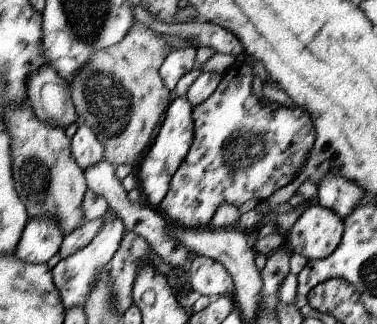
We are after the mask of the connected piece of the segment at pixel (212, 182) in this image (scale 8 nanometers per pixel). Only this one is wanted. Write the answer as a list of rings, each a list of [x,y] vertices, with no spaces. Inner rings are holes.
[[[242,56],[237,58],[236,61],[232,63],[232,67],[221,75],[221,81],[216,92],[212,93],[212,96],[208,97],[207,101],[204,101],[204,103],[193,109],[192,118],[195,129],[192,146],[190,147],[184,162],[178,167],[176,173],[174,173],[166,197],[164,197],[164,200],[159,204],[162,211],[166,213],[166,217],[176,225],[184,226],[186,228],[207,228],[209,227],[216,209],[222,203],[231,204],[236,208],[239,208],[250,199],[257,199],[258,202],[268,200],[276,191],[278,191],[278,189],[288,186],[295,179],[297,173],[300,172],[300,166],[304,162],[306,163],[304,160],[306,153],[311,151],[311,148],[314,146],[316,131],[312,119],[310,119],[302,109],[296,107],[296,105],[294,108],[280,106],[276,102],[273,102],[273,105],[263,105],[259,99],[257,100],[257,96],[253,93],[253,83],[255,83],[255,76],[257,74],[264,75],[264,73],[263,71],[258,71],[256,68],[252,69],[252,65],[248,65],[248,63],[244,63],[244,61],[241,60]]]

